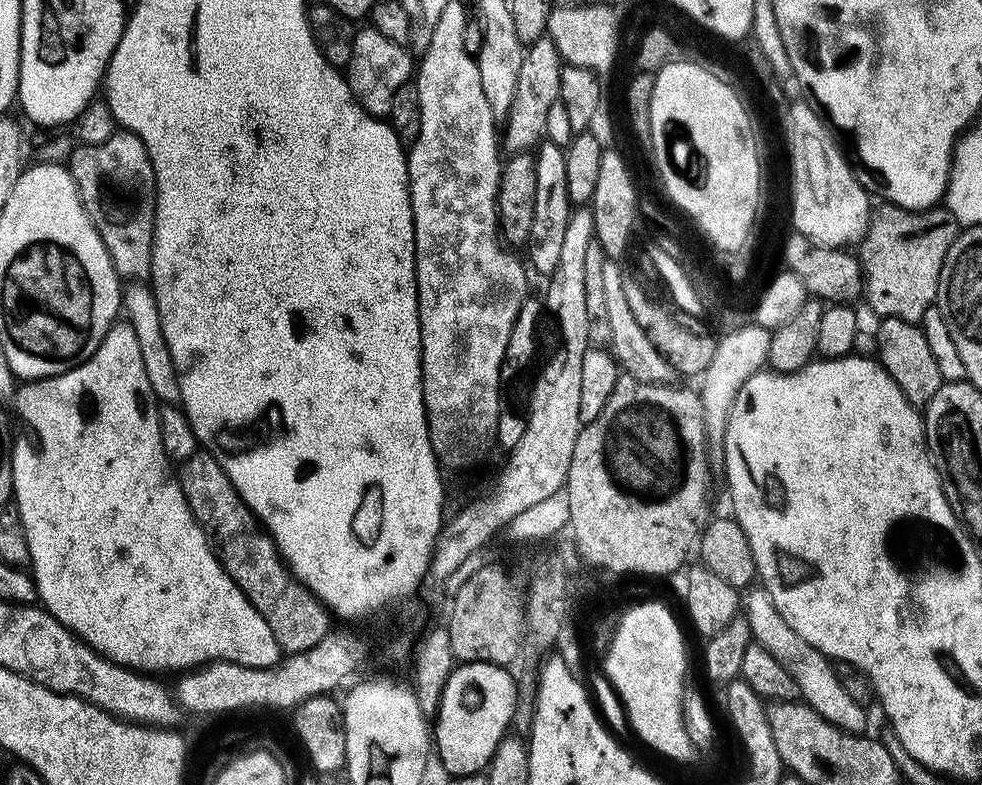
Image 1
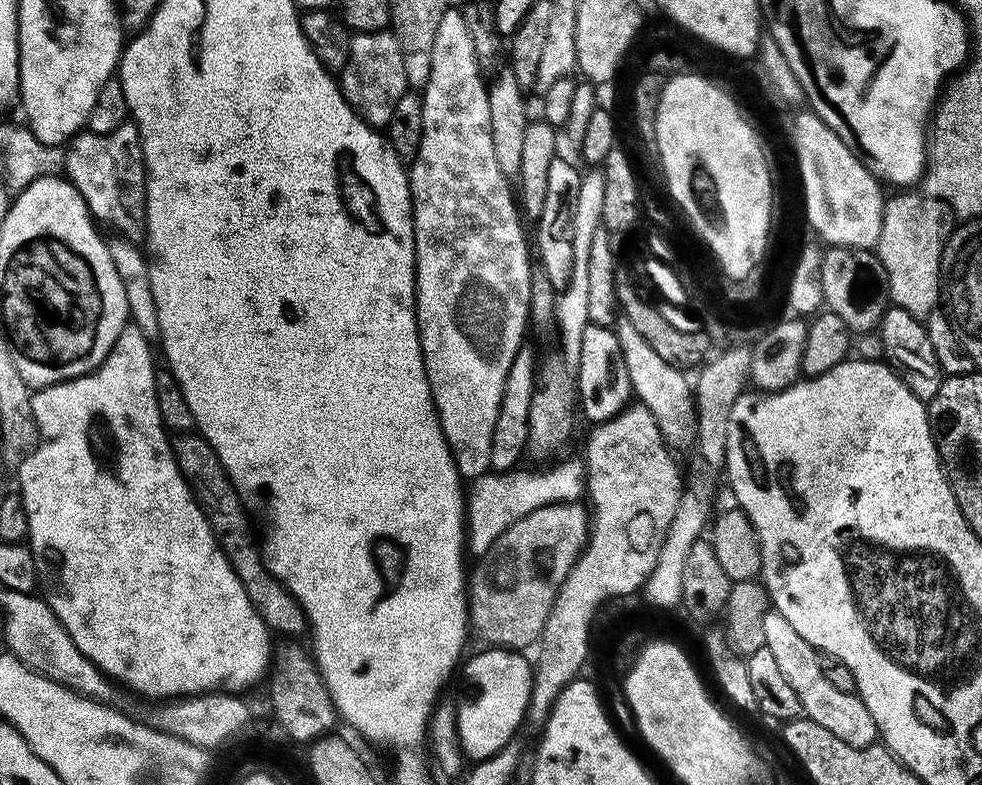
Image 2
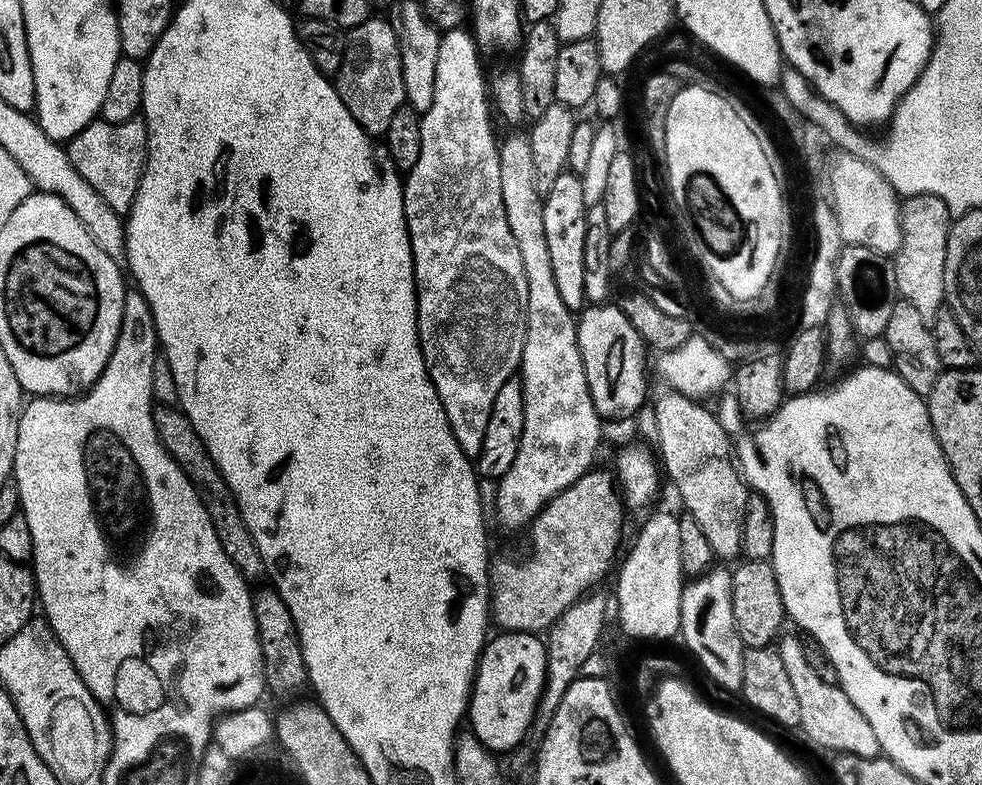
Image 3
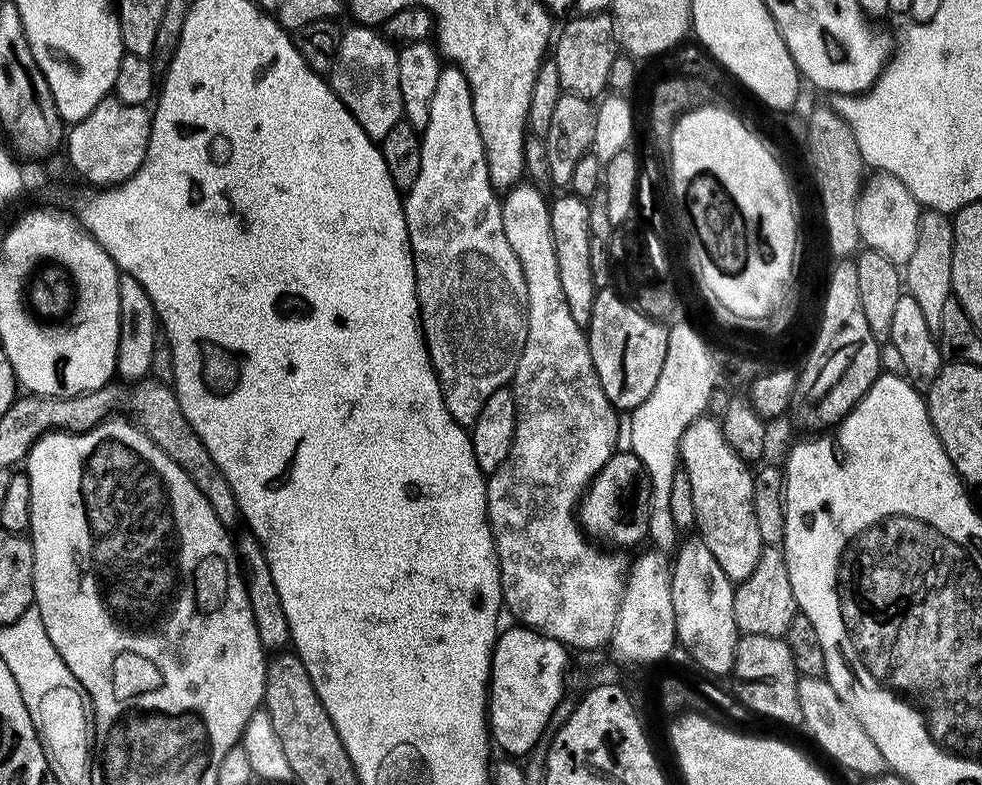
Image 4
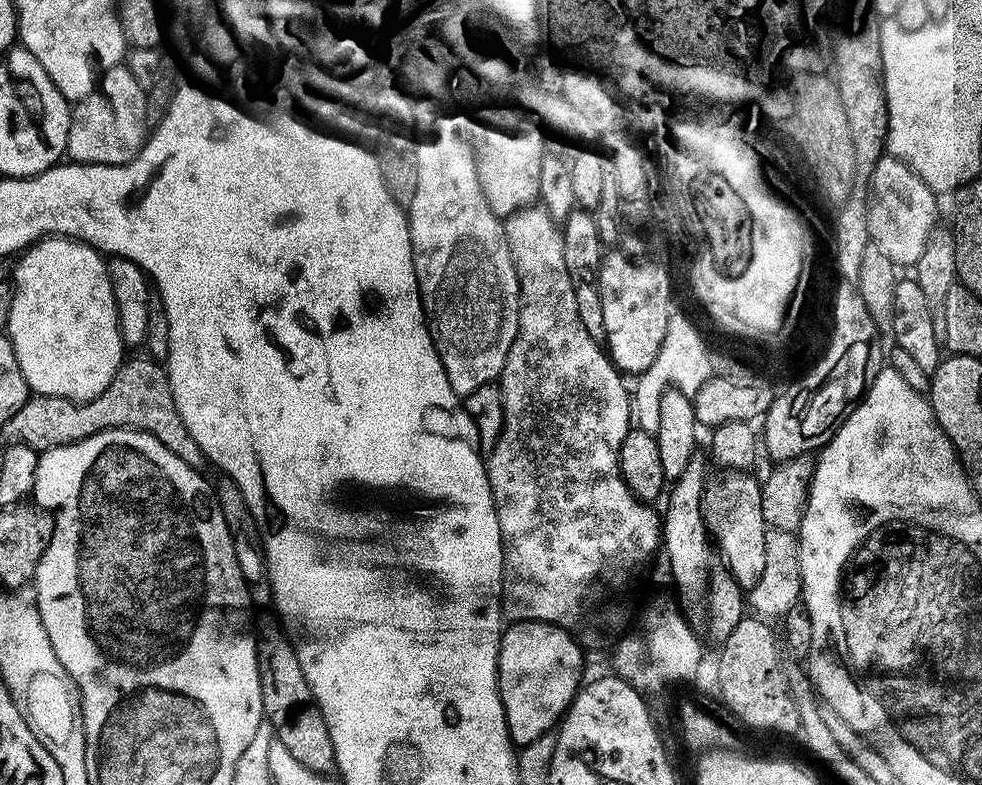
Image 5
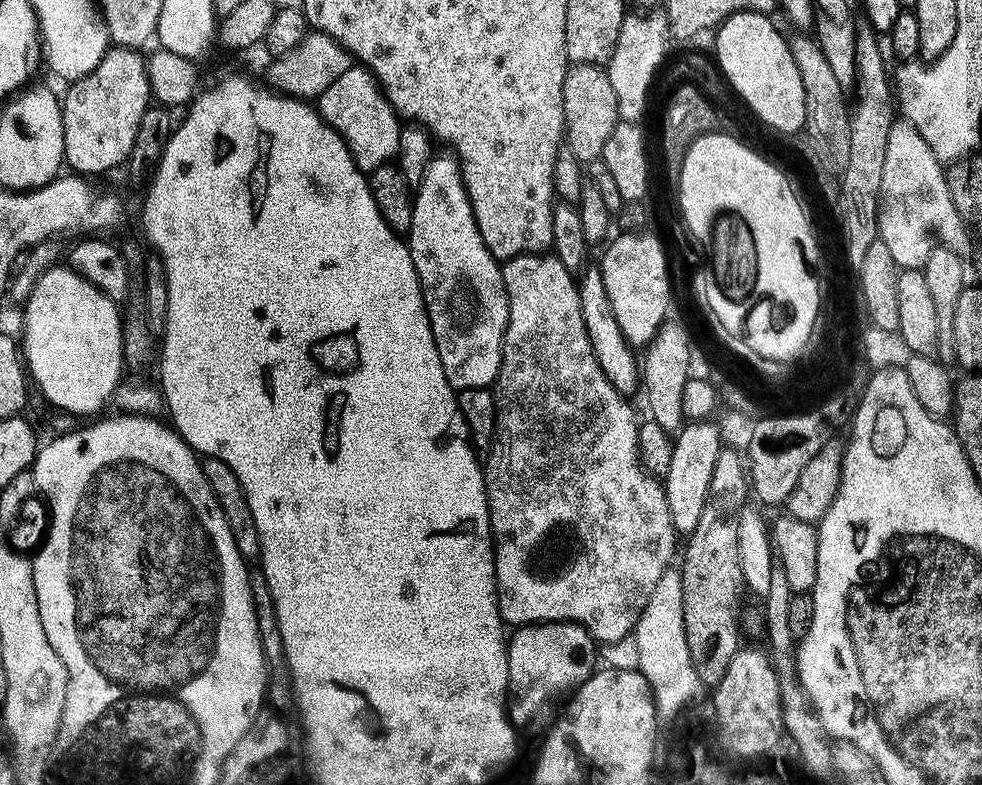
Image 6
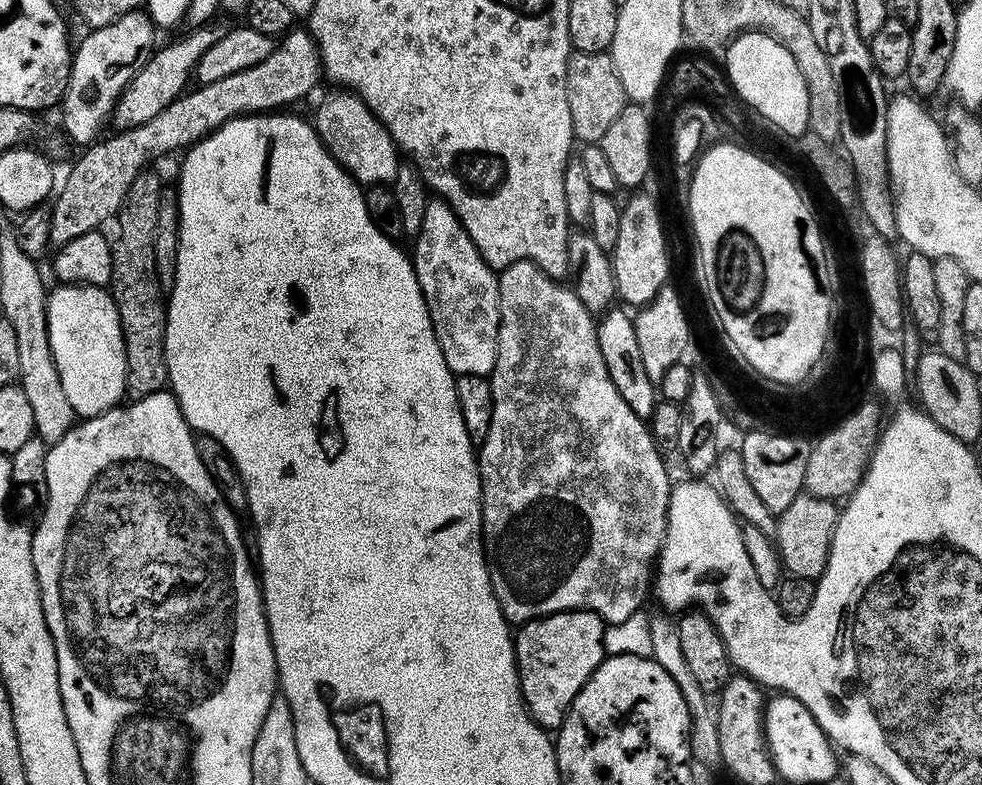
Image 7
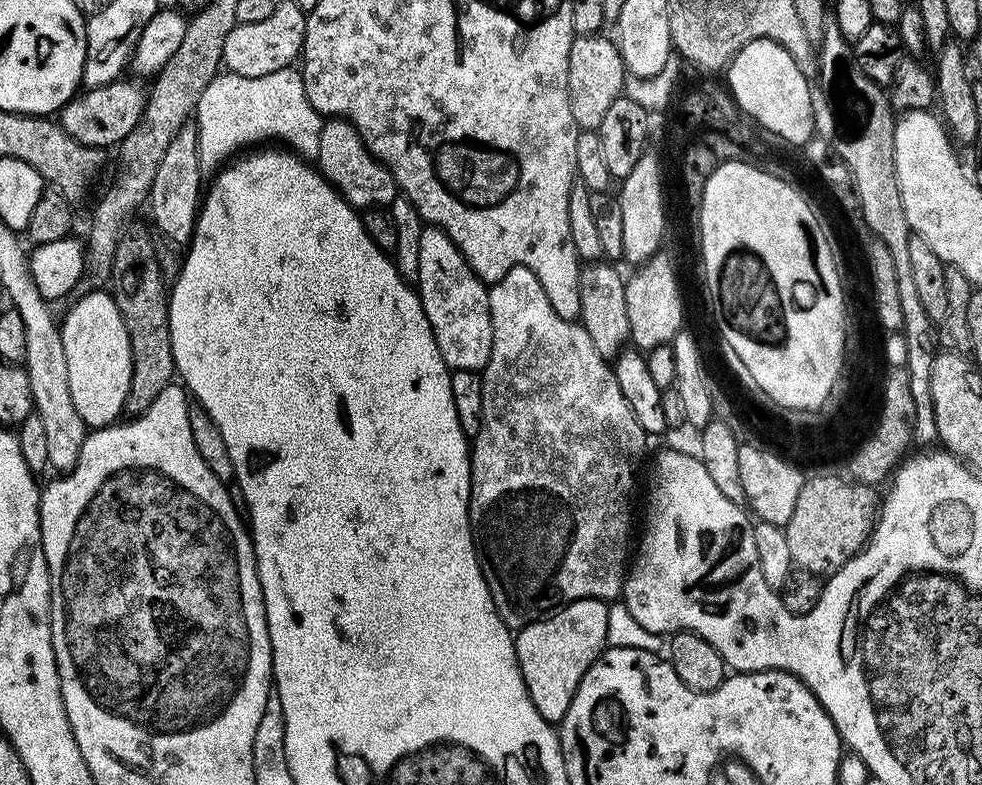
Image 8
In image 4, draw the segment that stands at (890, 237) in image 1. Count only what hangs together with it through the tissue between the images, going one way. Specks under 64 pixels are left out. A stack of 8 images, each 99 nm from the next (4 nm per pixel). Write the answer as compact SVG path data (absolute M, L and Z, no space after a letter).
M924 210L920 213L918 222L918 242L914 242L914 254L910 254L907 264L902 268L902 284L907 295L918 302L918 307L922 309L922 315L926 317L926 326L930 326L930 334L938 338L942 334L942 309L946 307L946 302L953 299L952 279L950 278L950 262L954 258L954 230L952 221L943 212L933 212Z

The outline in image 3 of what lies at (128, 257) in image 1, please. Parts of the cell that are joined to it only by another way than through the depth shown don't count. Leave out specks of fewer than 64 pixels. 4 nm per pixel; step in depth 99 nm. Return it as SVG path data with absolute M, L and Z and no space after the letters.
M99 118L82 129L73 140L67 141L68 158L78 172L119 214L132 207L144 163L148 161L148 127L143 119L111 124Z

